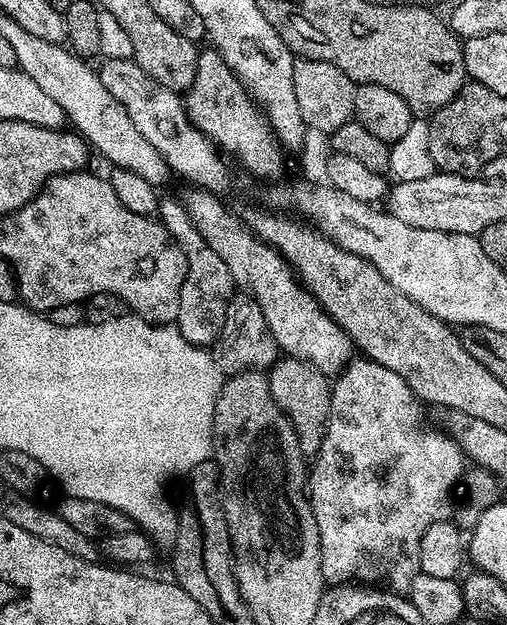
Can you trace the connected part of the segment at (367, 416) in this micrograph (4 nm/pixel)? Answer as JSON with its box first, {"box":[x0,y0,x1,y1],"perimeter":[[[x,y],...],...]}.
{"box":[308,359,468,594],"perimeter":[[[351,359],[333,381],[330,389],[330,417],[326,423],[326,433],[318,455],[313,457],[312,467],[308,472],[308,495],[320,534],[322,579],[327,585],[373,586],[395,594],[409,593],[412,582],[420,572],[420,538],[424,538],[424,530],[428,530],[428,526],[432,526],[436,522],[451,519],[450,491],[459,487],[462,473],[468,467],[468,457],[462,447],[445,431],[439,430],[437,427],[434,427],[435,429],[422,428],[422,411],[424,411],[422,401],[406,385],[404,378],[400,378],[400,374],[396,374],[396,370],[388,370],[374,360]]]}

